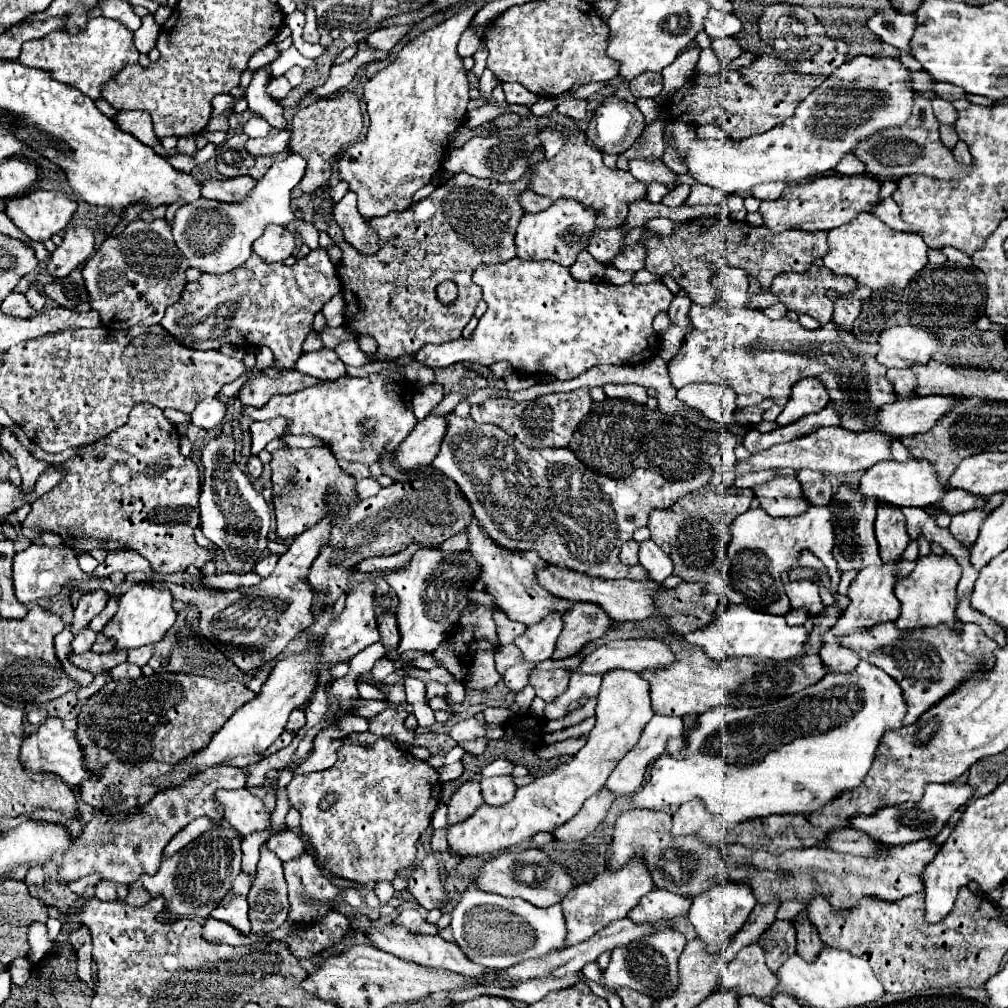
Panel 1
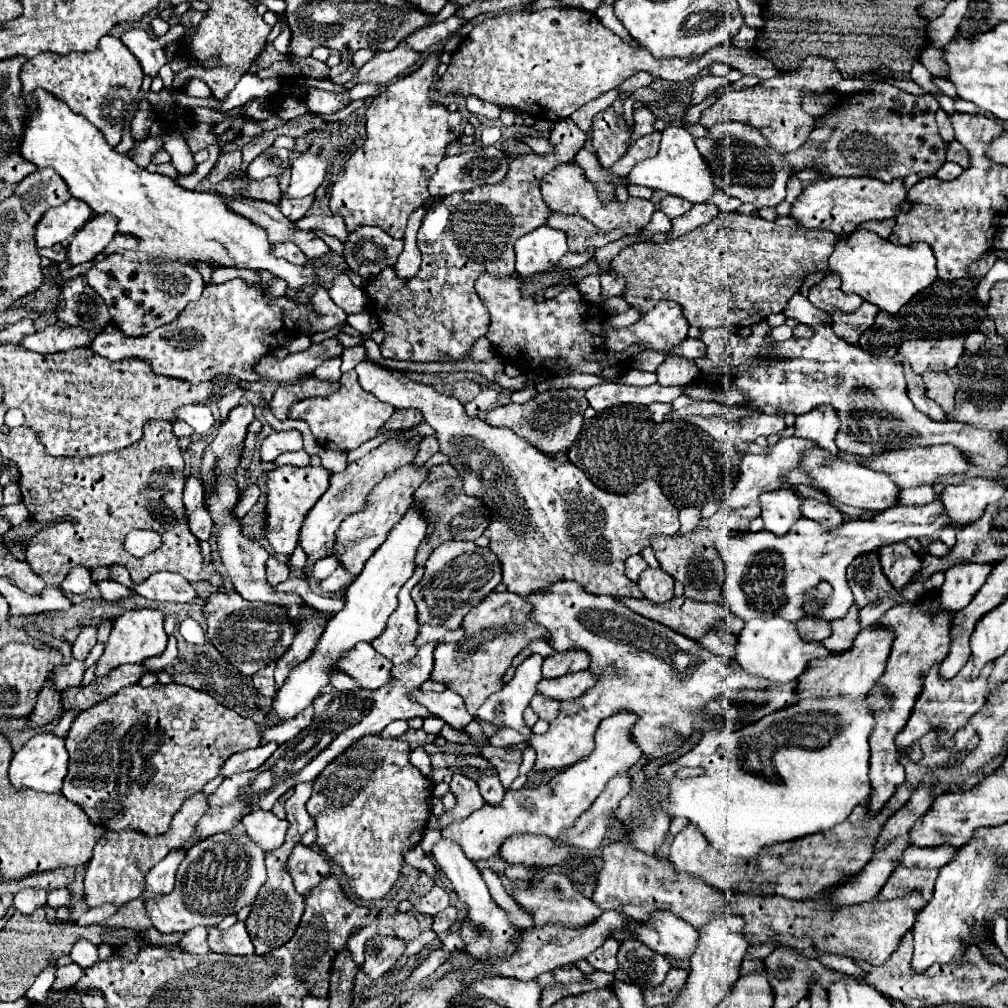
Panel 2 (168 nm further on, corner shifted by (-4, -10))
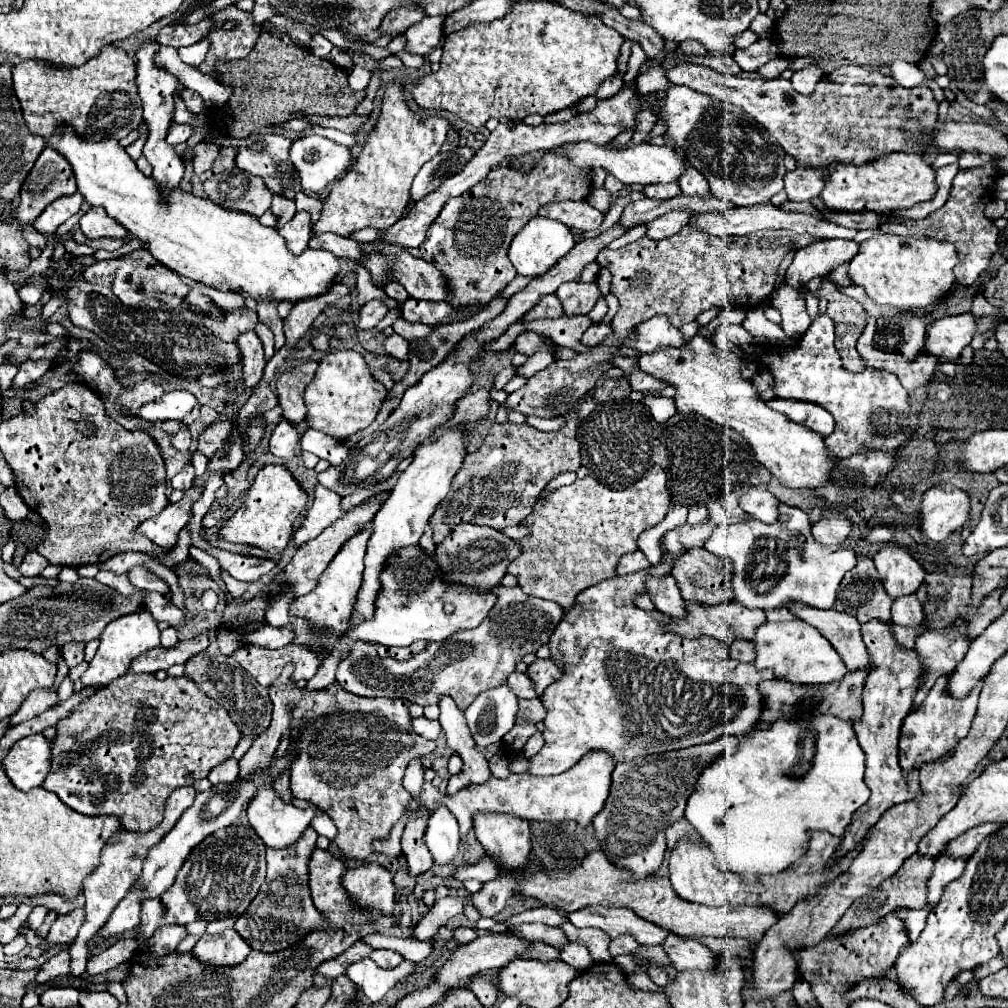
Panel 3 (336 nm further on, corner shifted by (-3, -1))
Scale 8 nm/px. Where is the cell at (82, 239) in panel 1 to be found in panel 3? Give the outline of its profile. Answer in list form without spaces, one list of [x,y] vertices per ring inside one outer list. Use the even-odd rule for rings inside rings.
[[[91,207],[91,211],[87,211],[81,217],[79,225],[87,239],[99,239],[99,237],[117,239],[117,237],[127,235],[127,229],[123,229],[123,225],[119,225],[115,219],[111,219],[103,207]]]

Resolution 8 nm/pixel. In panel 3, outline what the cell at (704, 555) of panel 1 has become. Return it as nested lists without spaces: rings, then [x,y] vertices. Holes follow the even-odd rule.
[[[687,549],[675,557],[671,575],[675,577],[685,601],[699,603],[727,603],[733,599],[731,585],[727,585],[729,563],[707,549]]]

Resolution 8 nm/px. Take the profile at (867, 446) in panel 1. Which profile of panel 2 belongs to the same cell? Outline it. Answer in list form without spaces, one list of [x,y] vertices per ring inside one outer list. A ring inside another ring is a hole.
[[[952,444],[928,446],[928,448],[914,446],[914,448],[892,450],[892,452],[884,452],[884,454],[876,454],[876,456],[868,458],[868,468],[888,474],[892,480],[896,480],[896,484],[900,488],[912,488],[912,486],[920,486],[920,484],[936,484],[940,476],[966,474],[968,466],[970,466],[970,462],[962,454],[962,450],[958,450]]]

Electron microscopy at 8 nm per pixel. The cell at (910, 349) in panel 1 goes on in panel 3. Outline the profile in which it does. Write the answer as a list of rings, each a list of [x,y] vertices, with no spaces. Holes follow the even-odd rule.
[[[971,313],[935,319],[925,335],[923,353],[945,361],[957,361],[963,347],[967,347],[977,331],[987,331],[993,319],[981,319],[979,323]]]

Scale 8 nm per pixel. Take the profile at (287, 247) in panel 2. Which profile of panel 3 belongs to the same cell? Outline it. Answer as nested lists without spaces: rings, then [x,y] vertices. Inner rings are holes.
[[[295,213],[295,217],[287,225],[283,225],[279,229],[279,233],[285,239],[291,253],[295,253],[295,255],[303,253],[303,249],[307,249],[307,243],[311,239],[309,215],[307,213]]]

